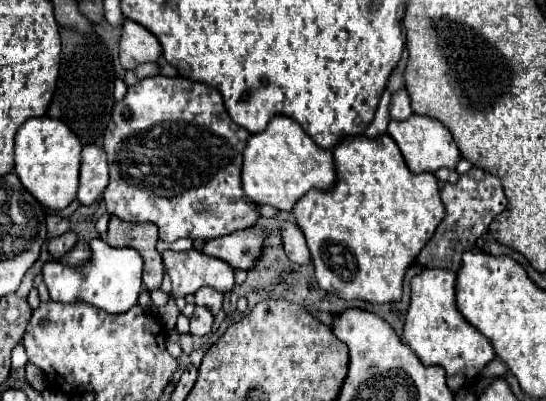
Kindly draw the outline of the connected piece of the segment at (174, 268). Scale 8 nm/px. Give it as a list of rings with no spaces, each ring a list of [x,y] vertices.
[[[190,249],[190,251],[164,251],[161,254],[162,259],[164,259],[164,265],[166,265],[166,271],[172,279],[172,293],[170,293],[170,299],[168,303],[158,311],[160,315],[159,319],[162,319],[164,327],[168,331],[172,331],[176,327],[176,317],[179,315],[179,310],[176,305],[176,299],[178,297],[186,297],[190,293],[196,293],[200,287],[208,285],[208,287],[214,287],[218,289],[220,293],[230,293],[232,287],[236,285],[234,281],[234,269],[222,261],[222,259],[216,259],[216,257],[208,257],[196,249]]]

